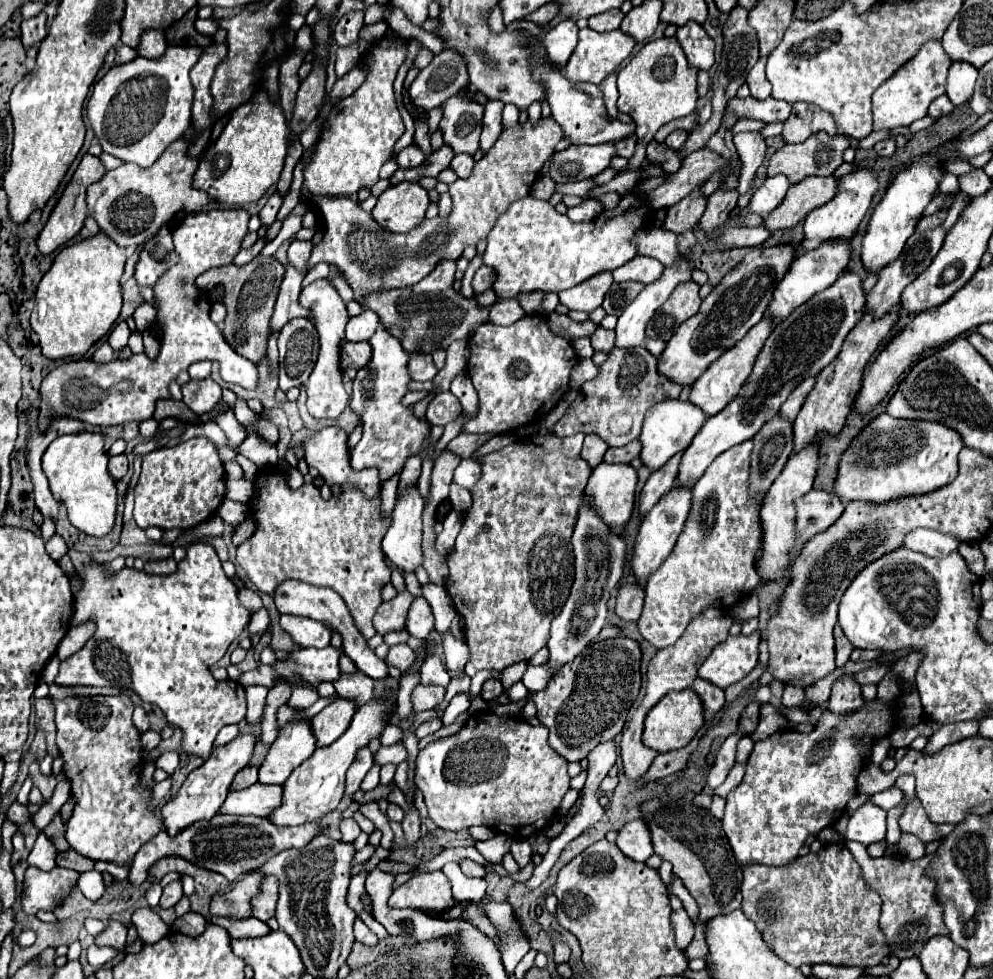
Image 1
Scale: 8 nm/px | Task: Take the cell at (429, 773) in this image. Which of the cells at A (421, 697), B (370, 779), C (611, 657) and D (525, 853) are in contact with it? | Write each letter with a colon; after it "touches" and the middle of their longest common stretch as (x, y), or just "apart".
A: apart
B: apart
C: touches (550, 745)
D: touches (519, 839)

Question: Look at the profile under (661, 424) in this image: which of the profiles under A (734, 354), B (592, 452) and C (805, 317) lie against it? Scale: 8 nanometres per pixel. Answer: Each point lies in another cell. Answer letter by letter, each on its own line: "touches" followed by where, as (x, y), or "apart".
A: touches (698, 407)
B: apart
C: touches (696, 434)

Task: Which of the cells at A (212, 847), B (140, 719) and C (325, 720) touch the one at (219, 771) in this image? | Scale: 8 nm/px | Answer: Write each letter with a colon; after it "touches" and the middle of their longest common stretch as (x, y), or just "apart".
A: touches (186, 827)
B: apart
C: apart

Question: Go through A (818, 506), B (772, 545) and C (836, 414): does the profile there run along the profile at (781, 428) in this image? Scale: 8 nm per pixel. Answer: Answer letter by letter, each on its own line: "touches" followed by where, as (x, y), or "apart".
A: apart
B: touches (777, 476)
C: touches (791, 438)

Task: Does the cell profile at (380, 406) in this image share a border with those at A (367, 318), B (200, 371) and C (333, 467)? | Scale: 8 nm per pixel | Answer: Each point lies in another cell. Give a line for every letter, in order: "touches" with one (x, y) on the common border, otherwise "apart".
A: touches (374, 331)
B: apart
C: touches (363, 468)

